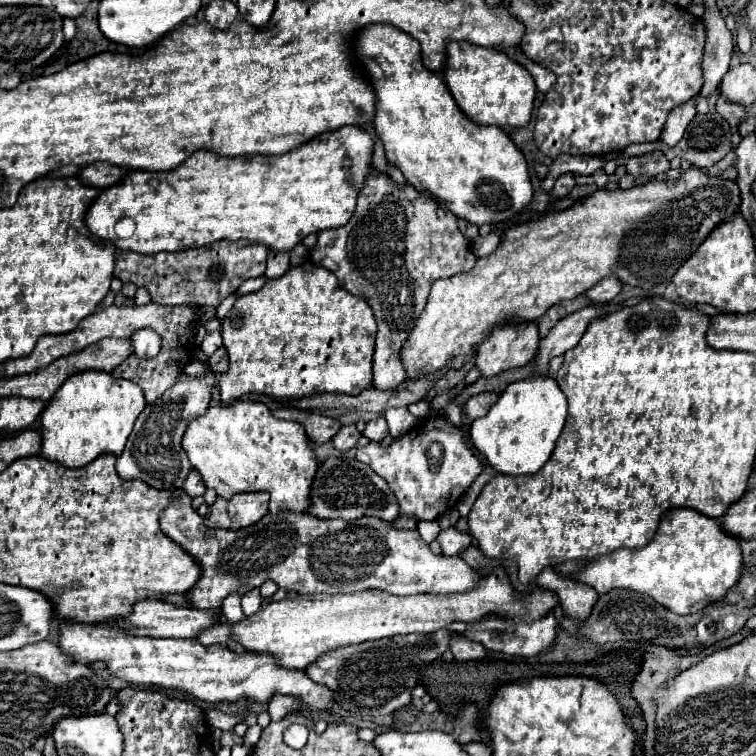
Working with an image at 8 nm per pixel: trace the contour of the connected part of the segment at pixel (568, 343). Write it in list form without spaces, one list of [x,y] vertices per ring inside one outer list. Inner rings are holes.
[[[588,305],[572,315],[566,315],[564,319],[560,319],[552,331],[548,333],[548,337],[544,337],[540,341],[540,355],[538,355],[538,367],[536,373],[544,375],[548,373],[548,361],[556,355],[564,355],[568,349],[572,349],[578,339],[582,337],[582,333],[586,331],[586,327],[590,325],[590,321],[602,317],[604,311],[598,305]]]

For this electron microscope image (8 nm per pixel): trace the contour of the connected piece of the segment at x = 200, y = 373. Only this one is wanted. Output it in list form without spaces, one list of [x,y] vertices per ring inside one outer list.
[[[197,359],[188,361],[188,365],[186,365],[186,369],[184,369],[184,373],[188,373],[188,375],[192,377],[204,377],[206,372],[207,366]]]

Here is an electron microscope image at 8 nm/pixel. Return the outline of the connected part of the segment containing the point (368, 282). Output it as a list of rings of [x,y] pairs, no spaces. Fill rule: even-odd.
[[[376,167],[370,169],[358,193],[358,205],[350,221],[338,229],[320,231],[310,259],[330,269],[346,291],[362,297],[372,307],[378,323],[372,381],[376,389],[394,389],[406,379],[400,349],[424,311],[432,283],[466,273],[478,261],[476,255],[472,257],[470,243],[460,233],[458,219],[452,213],[440,209],[432,197],[418,193],[412,185],[396,183]],[[354,227],[356,243],[348,243]]]

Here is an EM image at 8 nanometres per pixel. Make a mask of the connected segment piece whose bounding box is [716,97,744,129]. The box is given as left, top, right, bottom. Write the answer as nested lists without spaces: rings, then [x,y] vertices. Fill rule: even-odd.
[[[720,97],[718,103],[716,103],[716,109],[718,109],[718,113],[730,123],[730,127],[734,127],[734,129],[740,127],[740,121],[744,119],[744,111],[742,111],[738,105],[732,105],[732,103],[728,103],[728,101],[724,101],[724,99]]]

